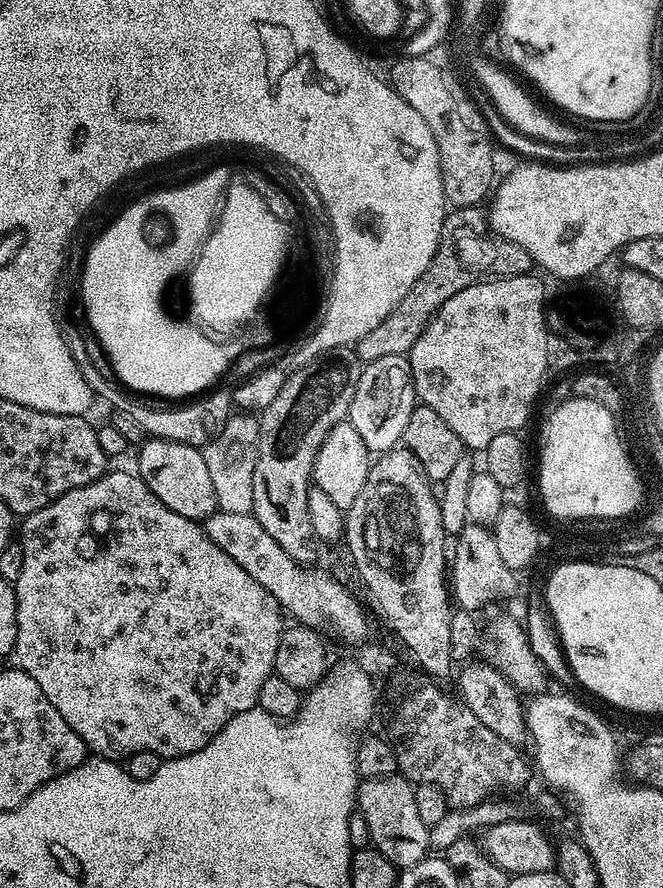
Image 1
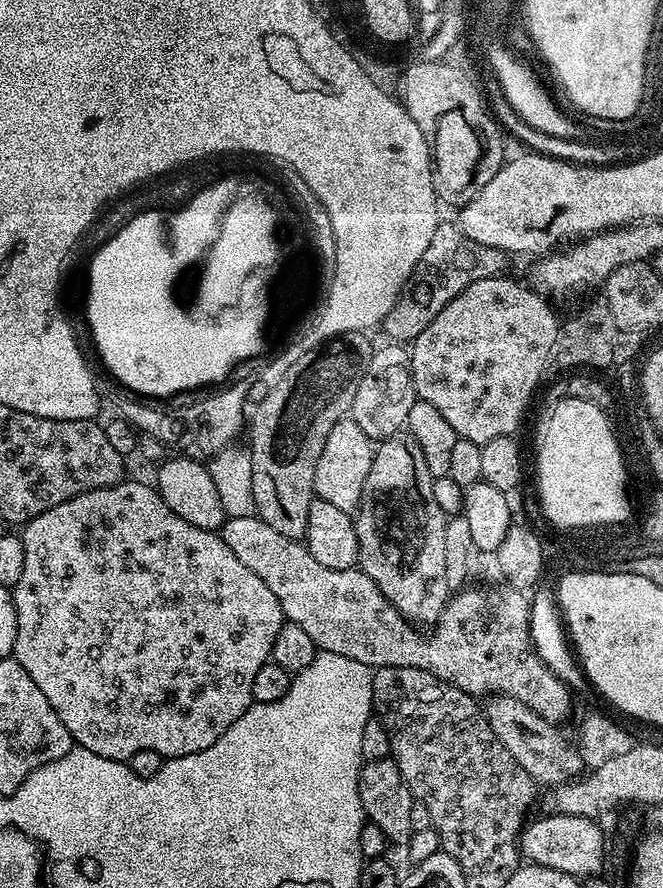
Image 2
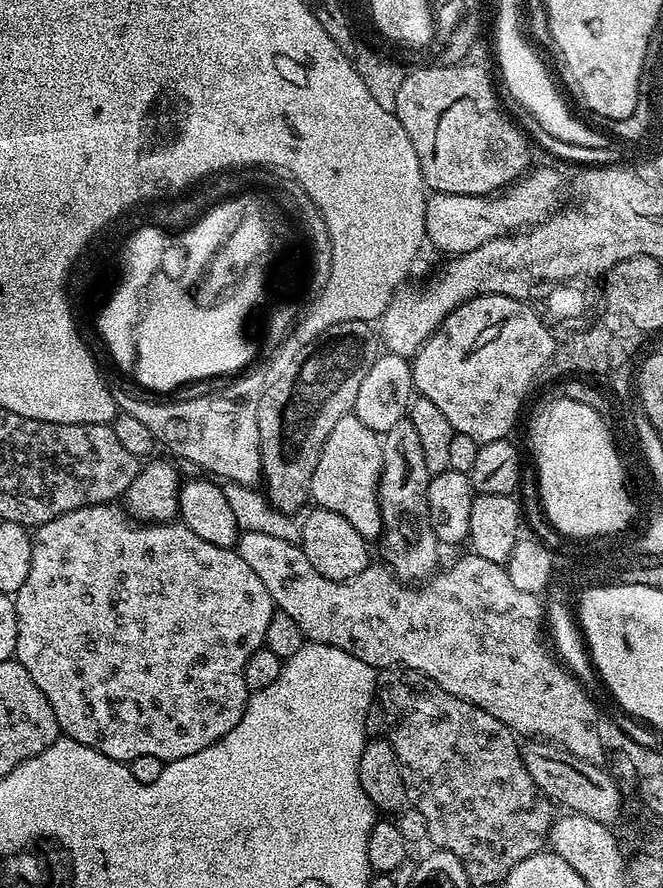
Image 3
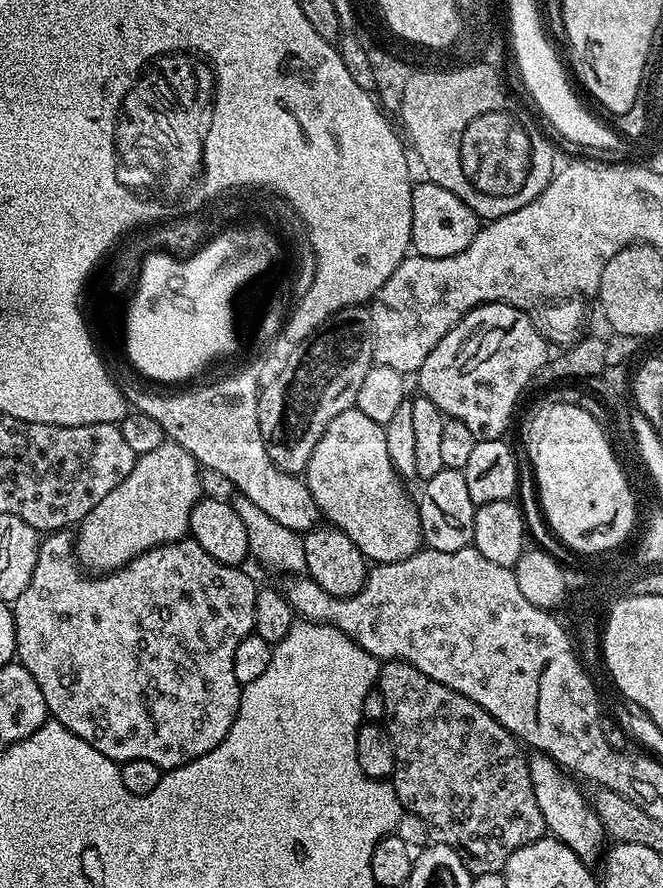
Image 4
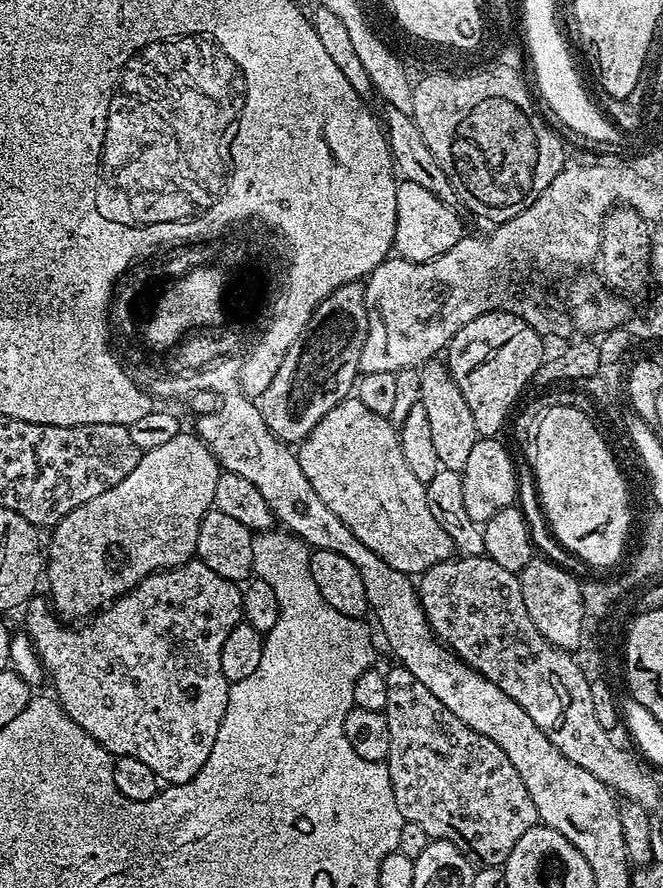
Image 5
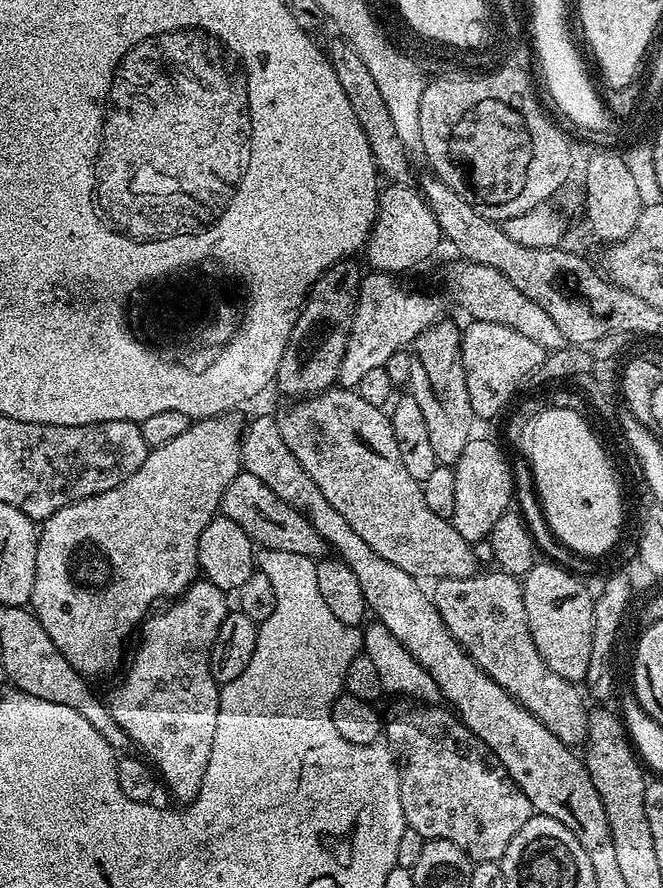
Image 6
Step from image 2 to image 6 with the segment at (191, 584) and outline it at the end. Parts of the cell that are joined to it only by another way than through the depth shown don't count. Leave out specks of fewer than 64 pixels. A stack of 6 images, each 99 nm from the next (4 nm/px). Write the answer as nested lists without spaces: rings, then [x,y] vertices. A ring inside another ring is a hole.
[[[203,578],[193,580],[188,591],[175,597],[167,606],[153,611],[145,619],[142,625],[144,641],[137,646],[128,673],[121,678],[112,697],[107,697],[106,700],[115,721],[128,732],[133,745],[145,752],[143,755],[162,780],[164,775],[173,798],[181,800],[179,803],[184,806],[198,798],[198,790],[202,790],[202,782],[210,762],[210,750],[216,745],[214,734],[218,730],[221,685],[210,674],[210,654],[214,638],[218,638],[218,630],[229,611],[229,597],[221,588]]]

